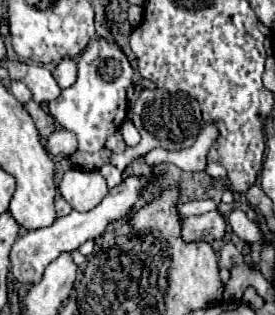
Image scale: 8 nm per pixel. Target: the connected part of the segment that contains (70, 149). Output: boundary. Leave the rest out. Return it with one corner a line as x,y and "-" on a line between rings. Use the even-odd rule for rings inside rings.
59,128
59,130
55,130
55,132
47,138
47,150
49,150
55,158
65,160
65,158
69,158
71,154
77,152
77,138
75,138
73,132

